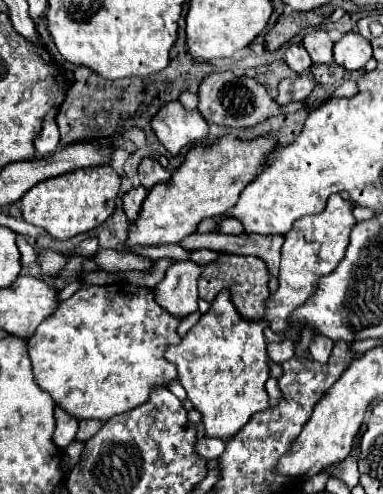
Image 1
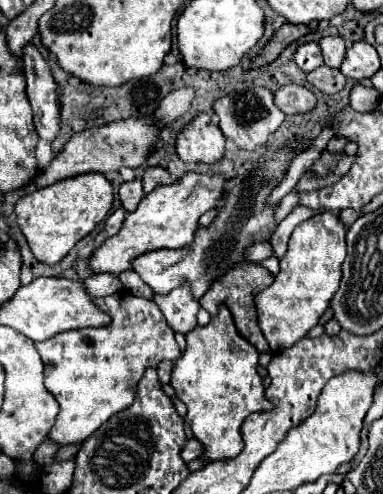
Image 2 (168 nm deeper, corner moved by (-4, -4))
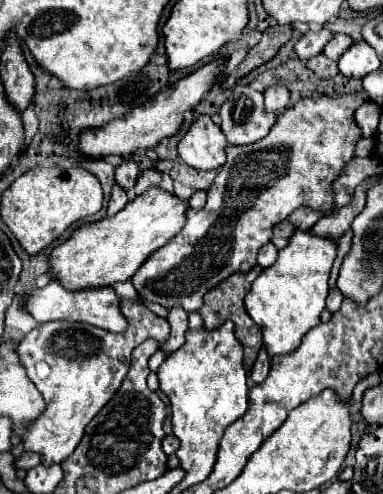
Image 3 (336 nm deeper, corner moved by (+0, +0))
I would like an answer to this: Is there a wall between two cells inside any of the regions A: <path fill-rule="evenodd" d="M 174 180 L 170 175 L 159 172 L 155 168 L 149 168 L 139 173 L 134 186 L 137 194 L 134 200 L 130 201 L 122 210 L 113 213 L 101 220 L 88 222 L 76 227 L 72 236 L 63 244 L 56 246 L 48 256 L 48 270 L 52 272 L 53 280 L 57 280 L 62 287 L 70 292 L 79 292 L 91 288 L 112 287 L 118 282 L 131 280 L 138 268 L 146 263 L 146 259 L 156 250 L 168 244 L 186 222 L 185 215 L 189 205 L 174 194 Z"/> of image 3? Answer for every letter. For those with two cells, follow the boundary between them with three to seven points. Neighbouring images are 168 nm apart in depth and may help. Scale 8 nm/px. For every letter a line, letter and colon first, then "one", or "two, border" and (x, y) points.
A: two, border (173, 193), (159, 187), (152, 187), (137, 195)

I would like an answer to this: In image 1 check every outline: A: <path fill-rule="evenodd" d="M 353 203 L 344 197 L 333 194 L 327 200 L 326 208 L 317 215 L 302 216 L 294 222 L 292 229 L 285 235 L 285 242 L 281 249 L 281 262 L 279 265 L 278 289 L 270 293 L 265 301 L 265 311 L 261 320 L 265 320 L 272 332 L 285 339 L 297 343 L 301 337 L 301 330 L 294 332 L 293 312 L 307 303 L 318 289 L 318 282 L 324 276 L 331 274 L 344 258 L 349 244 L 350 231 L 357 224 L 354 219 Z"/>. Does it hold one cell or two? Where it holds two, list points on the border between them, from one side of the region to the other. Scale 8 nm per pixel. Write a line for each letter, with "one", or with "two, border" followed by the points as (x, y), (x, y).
A: one

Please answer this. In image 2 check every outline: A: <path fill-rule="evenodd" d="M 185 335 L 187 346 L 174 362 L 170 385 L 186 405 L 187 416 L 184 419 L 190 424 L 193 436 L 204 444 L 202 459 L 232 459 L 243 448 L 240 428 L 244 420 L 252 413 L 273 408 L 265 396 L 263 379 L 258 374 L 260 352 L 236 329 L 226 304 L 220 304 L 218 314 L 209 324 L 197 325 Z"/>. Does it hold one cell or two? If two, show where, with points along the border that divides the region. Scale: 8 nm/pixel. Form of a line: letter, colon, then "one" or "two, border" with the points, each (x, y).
A: one

